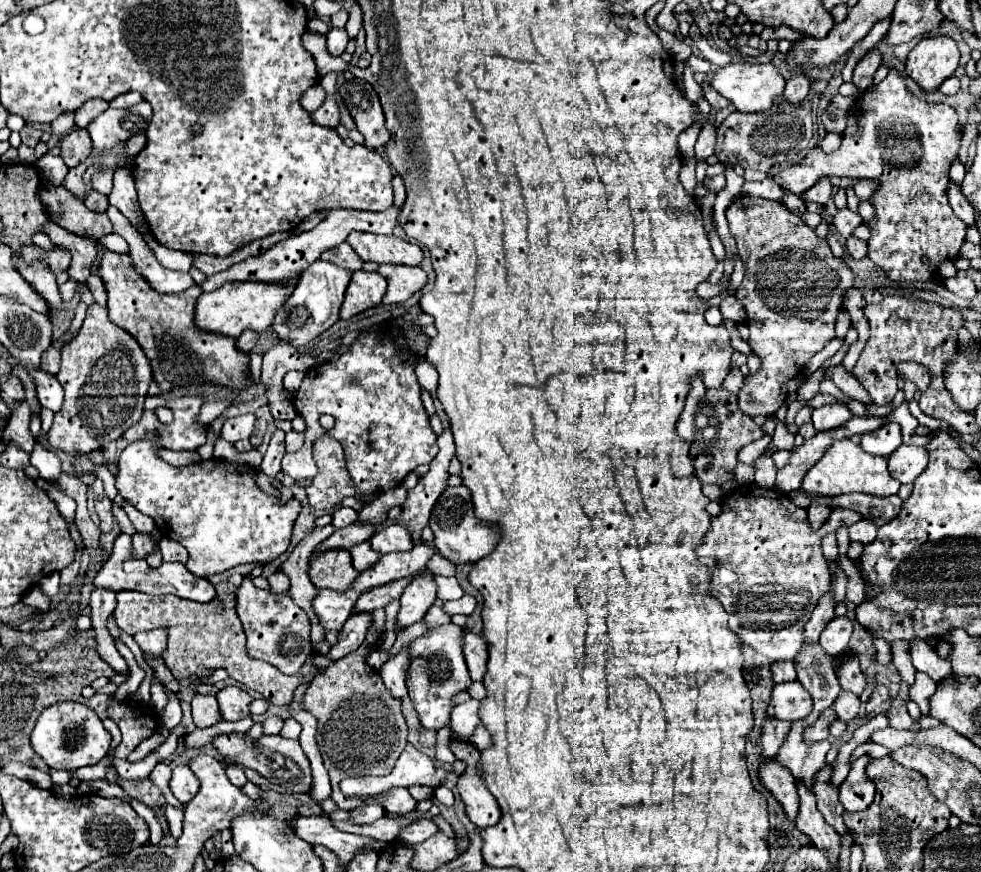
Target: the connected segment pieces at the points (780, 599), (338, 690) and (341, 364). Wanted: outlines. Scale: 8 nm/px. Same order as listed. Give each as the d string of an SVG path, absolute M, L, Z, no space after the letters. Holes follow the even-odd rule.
M756 483L742 485L722 499L722 513L712 519L712 527L696 553L716 553L718 567L716 575L712 577L712 593L728 613L736 615L736 619L730 619L730 629L742 639L742 643L750 645L770 661L794 659L804 643L804 625L810 619L818 599L830 587L828 565L820 543L828 533L836 533L842 525L852 525L858 519L862 517L856 511L832 509L828 521L820 529L812 529L806 509L796 507L786 493L776 489L762 489Z
M372 623L364 643L354 653L326 667L326 675L318 675L304 695L304 707L318 719L318 751L330 775L332 799L338 809L344 811L370 803L370 797L344 797L340 781L344 777L388 775L408 743L408 727L400 711L400 699L394 699L390 691L386 691L378 671L366 663L366 657L378 649L378 641L380 631Z
M394 319L388 327L388 322L381 324L375 331L362 331L356 341L350 345L346 353L340 355L336 363L322 363L314 367L312 373L306 375L300 389L294 395L294 407L296 411L306 419L306 443L296 453L286 453L282 459L282 471L290 475L294 481L300 479L312 479L318 473L318 467L312 459L312 443L324 435L324 429L318 423L318 417L328 413L334 417L334 427L326 431L334 439L338 439L344 447L346 455L346 467L350 477L356 483L356 489L360 493L382 493L388 489L398 487L404 477L416 469L422 463L430 463L438 453L436 435L430 427L430 419L426 415L426 409L420 399L420 383L416 379L414 367L418 363L418 356L425 356L430 337L420 330L415 330L413 325L403 319ZM392 330L401 330L401 334L407 340L408 349L402 349L396 345Z

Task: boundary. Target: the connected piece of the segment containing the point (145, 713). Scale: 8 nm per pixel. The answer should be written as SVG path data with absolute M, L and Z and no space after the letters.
M110 697L108 701L108 717L120 727L122 743L114 751L116 757L126 757L132 753L144 739L154 735L160 727L158 713L148 703L128 703Z

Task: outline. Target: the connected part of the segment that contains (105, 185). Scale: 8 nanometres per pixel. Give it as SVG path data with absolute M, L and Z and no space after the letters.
M100 169L92 175L92 189L100 191L102 195L108 195L112 191L112 169Z

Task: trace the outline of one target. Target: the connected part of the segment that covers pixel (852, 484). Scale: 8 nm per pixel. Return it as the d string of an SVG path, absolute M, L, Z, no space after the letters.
M850 439L836 441L826 451L826 455L806 473L802 481L802 489L806 493L818 493L828 497L836 497L840 493L854 493L854 491L876 495L876 497L888 497L888 495L894 495L898 487L900 483L888 473L888 459L862 451L862 447L852 443Z

